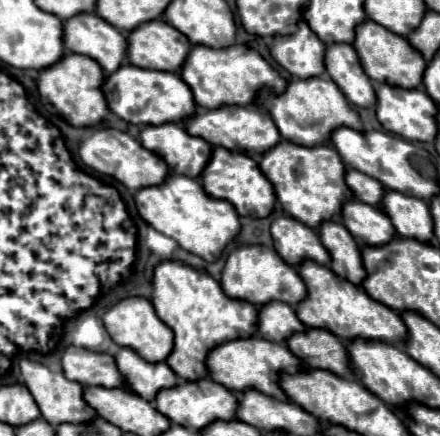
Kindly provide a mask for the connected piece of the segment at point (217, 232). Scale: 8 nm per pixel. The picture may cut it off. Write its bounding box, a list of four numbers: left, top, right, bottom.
[135,173,239,261]

